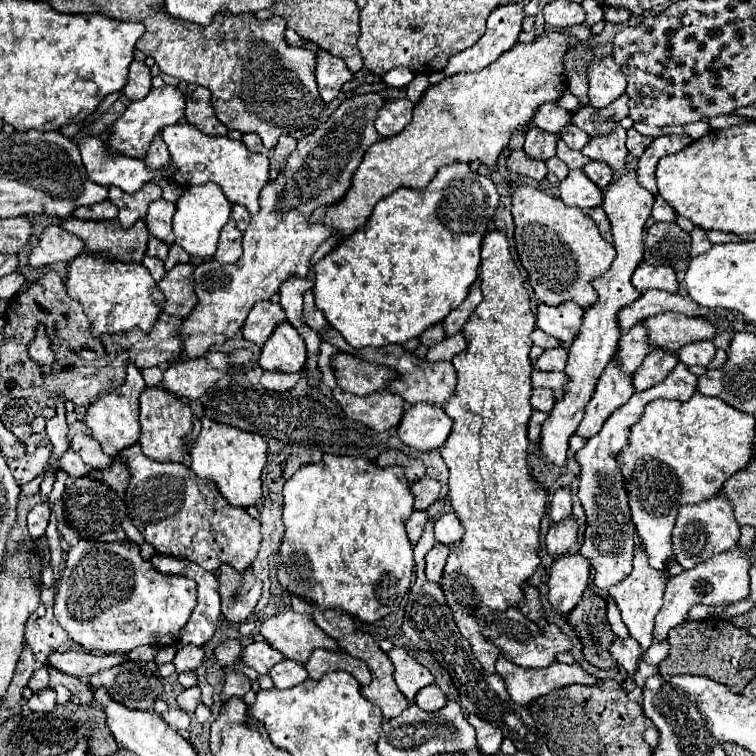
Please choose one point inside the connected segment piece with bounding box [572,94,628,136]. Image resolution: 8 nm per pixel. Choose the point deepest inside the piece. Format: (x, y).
(594, 122)

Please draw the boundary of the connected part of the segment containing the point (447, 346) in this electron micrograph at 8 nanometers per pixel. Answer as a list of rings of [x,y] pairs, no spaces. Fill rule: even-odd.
[[[462,332],[450,336],[450,338],[444,338],[440,344],[436,344],[434,348],[428,350],[426,354],[426,360],[428,362],[450,362],[456,354],[460,354],[462,350],[466,348],[466,342],[464,342],[464,336]]]

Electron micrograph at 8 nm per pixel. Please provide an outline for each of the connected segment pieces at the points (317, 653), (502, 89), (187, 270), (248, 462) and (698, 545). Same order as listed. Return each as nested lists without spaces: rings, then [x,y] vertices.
[[[314,650],[304,666],[306,666],[308,676],[314,678],[314,680],[320,680],[326,672],[336,672],[336,670],[350,672],[362,686],[372,680],[368,666],[366,666],[362,660],[352,658],[350,654],[346,654],[346,652],[342,652],[342,650],[338,650],[338,652]]]
[[[544,30],[532,42],[518,42],[478,72],[454,74],[440,84],[428,86],[414,106],[410,124],[402,132],[372,144],[354,172],[350,190],[338,204],[316,208],[310,214],[310,224],[330,226],[342,242],[368,222],[378,200],[398,188],[424,190],[444,164],[480,162],[494,166],[512,132],[526,130],[542,104],[562,98],[568,88],[564,66],[568,50],[570,38],[566,32]]]
[[[176,264],[166,276],[158,282],[160,292],[166,296],[164,312],[170,316],[186,318],[192,308],[196,306],[196,294],[194,294],[194,284],[192,284],[192,264]]]
[[[202,418],[202,432],[190,446],[190,462],[190,470],[202,480],[210,480],[228,504],[240,508],[258,506],[262,498],[260,476],[266,464],[266,442],[262,436]]]
[[[714,496],[714,500],[704,500],[702,504],[694,504],[690,508],[682,508],[678,514],[676,526],[672,530],[672,546],[674,546],[674,556],[676,562],[688,570],[694,568],[700,562],[706,562],[718,552],[732,550],[740,540],[740,526],[736,524],[732,516],[730,502],[726,496]]]

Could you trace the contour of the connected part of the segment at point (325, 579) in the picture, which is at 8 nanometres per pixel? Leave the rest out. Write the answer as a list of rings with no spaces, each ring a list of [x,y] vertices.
[[[326,454],[322,458],[320,464],[306,464],[302,466],[298,472],[294,472],[294,476],[286,482],[284,486],[284,538],[280,544],[280,550],[276,554],[276,578],[280,580],[280,586],[286,594],[290,596],[298,596],[304,602],[316,604],[320,610],[342,610],[346,614],[358,616],[362,622],[376,622],[380,618],[384,618],[386,614],[394,612],[402,600],[402,596],[406,594],[410,580],[412,580],[412,570],[414,570],[414,560],[412,560],[412,546],[408,544],[408,536],[404,530],[406,520],[412,514],[412,504],[414,504],[414,496],[410,492],[410,484],[404,478],[402,468],[398,466],[388,466],[388,468],[376,468],[374,464],[370,464],[368,460],[362,458],[352,458],[352,456],[330,456]]]

